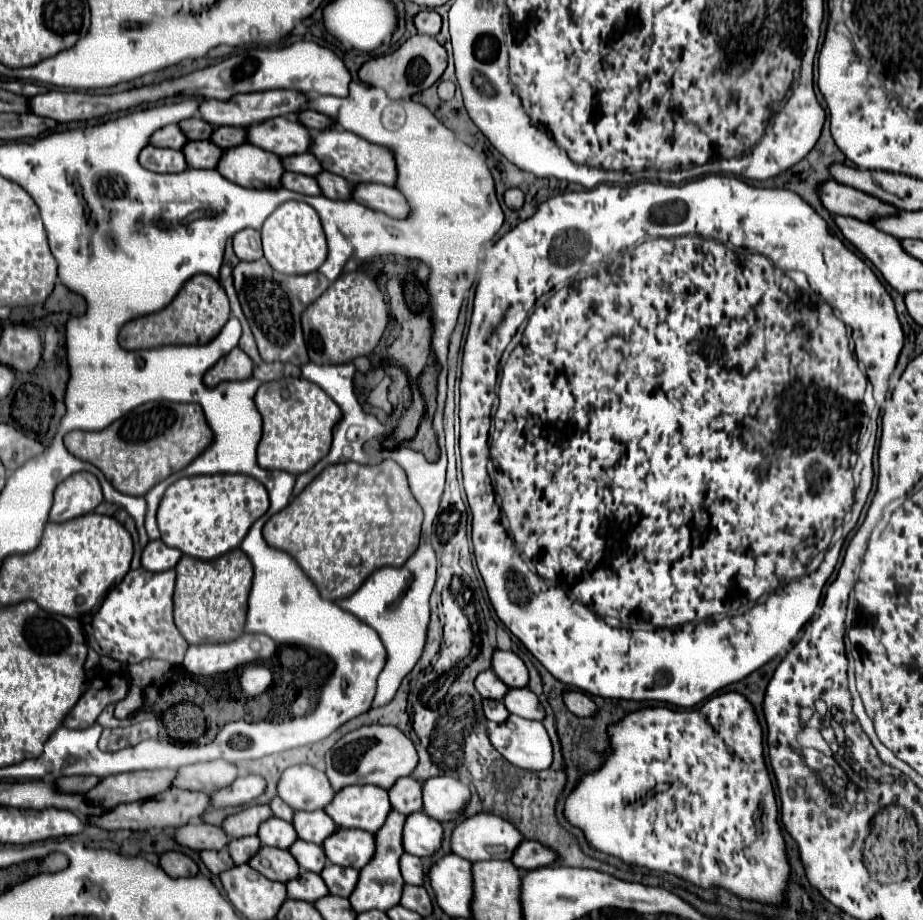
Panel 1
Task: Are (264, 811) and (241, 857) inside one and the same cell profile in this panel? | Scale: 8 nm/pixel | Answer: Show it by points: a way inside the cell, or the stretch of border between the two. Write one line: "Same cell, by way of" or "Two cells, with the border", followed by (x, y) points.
Two cells, with the border (230, 840), (244, 838), (245, 836), (258, 835)

